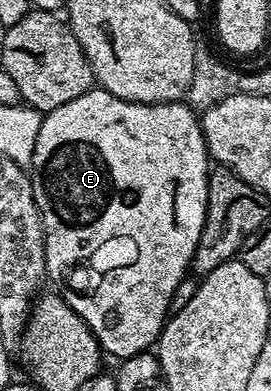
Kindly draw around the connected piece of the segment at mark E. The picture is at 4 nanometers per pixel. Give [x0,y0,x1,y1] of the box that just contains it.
[31,89,211,361]

